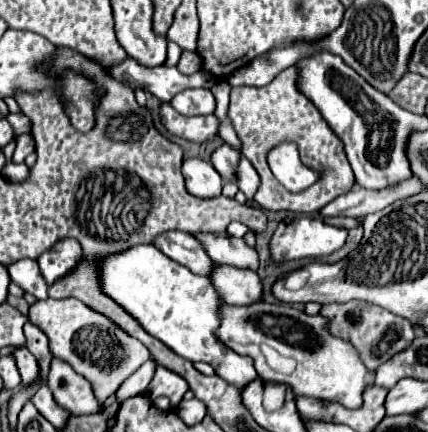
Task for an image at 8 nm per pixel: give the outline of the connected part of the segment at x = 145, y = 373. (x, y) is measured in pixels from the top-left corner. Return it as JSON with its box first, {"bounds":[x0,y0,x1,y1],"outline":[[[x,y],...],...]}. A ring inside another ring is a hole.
{"bounds":[117,358,157,400],"outline":[[[149,358],[131,378],[127,378],[121,384],[121,388],[117,392],[117,400],[121,400],[123,396],[135,396],[135,392],[145,392],[149,382],[151,382],[151,378],[153,378],[153,374],[155,374],[155,368],[157,368],[155,360]]]}

